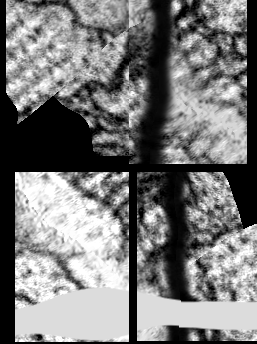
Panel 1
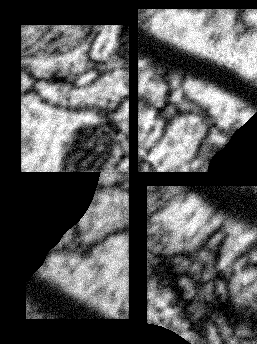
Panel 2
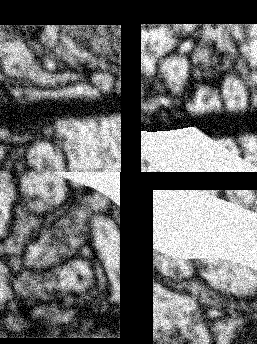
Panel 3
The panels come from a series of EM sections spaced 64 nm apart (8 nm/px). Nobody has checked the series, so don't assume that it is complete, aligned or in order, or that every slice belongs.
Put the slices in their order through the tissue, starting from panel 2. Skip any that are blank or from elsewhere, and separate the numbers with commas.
2, 3, 1

